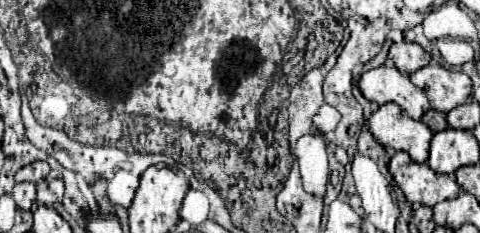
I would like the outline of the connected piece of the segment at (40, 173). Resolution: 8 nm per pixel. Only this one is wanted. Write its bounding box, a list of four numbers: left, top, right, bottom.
[16,161,50,183]

